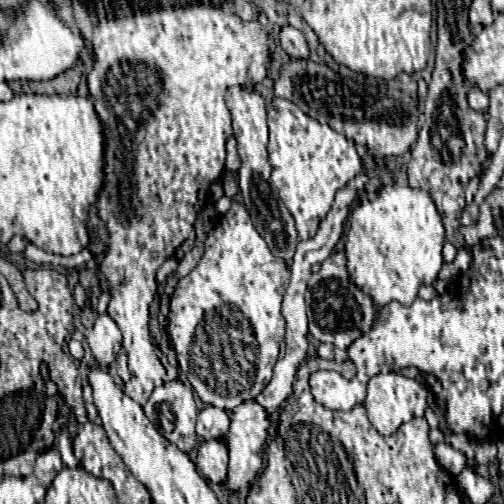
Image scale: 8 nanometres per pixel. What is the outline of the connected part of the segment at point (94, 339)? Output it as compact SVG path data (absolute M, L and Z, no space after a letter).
M108 313L98 315L98 319L94 323L94 329L88 337L88 345L92 349L94 359L114 357L112 351L120 351L122 333L120 333L120 327L116 325L116 321Z

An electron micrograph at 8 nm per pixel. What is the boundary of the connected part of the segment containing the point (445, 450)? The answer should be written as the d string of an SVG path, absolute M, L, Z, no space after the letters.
M438 443L438 445L434 445L434 455L436 455L438 463L440 463L446 471L450 471L452 475L458 475L458 473L466 467L466 457L464 457L464 453L452 449L448 443Z

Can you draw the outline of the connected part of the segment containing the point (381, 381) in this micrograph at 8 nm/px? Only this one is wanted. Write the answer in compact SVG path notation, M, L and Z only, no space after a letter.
M386 373L386 375L374 375L368 381L368 395L366 395L364 407L366 407L368 419L374 425L374 429L380 435L392 435L402 423L424 415L428 407L426 397L428 397L428 389L416 379L406 379L396 373Z

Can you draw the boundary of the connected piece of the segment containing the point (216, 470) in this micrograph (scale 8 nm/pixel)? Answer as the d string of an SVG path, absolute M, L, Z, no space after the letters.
M204 441L198 449L196 465L200 467L202 475L214 483L220 485L226 479L226 467L228 467L228 447L224 441Z

